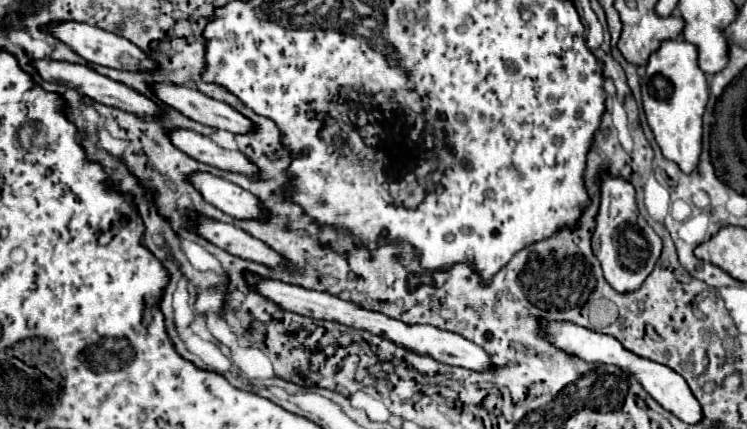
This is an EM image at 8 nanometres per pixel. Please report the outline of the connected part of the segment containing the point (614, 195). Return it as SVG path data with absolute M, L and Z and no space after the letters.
M600 170L598 184L600 184L602 202L594 218L596 226L592 234L592 250L602 264L604 278L608 280L608 284L618 292L630 292L640 288L644 278L652 272L662 250L662 240L648 226L646 220L642 224L642 216L634 200L634 186L626 178L616 178L608 174L608 170Z

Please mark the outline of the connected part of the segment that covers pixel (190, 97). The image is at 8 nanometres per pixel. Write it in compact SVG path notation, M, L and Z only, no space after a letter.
M154 84L154 90L164 104L180 110L184 116L200 124L232 134L248 134L248 130L252 130L252 120L244 118L232 106L204 96L200 90L190 90L174 84Z

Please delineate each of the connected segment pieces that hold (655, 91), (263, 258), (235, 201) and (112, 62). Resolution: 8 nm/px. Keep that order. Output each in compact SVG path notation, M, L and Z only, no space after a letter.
M664 40L660 48L650 54L646 78L642 78L642 104L650 130L664 154L676 162L682 172L690 174L700 162L702 150L702 114L708 104L706 74L698 66L698 50L686 40Z
M198 218L196 234L200 234L202 238L210 240L212 244L216 244L244 260L260 262L264 266L288 266L288 262L284 262L284 258L280 258L280 254L276 254L270 246L266 246L258 238L252 238L248 232L244 232L232 224Z
M196 172L190 182L206 202L214 204L232 218L264 218L264 214L272 214L268 208L260 206L260 200L252 192L228 180L216 178L206 172Z
M62 22L58 26L52 26L48 32L54 34L64 44L68 44L76 54L80 54L84 60L88 60L92 64L100 64L100 66L108 66L108 68L116 68L116 70L130 70L130 72L156 70L156 62L152 62L152 58L148 58L138 46L134 46L132 42L128 42L122 36L104 32L96 26L78 24L78 22Z

